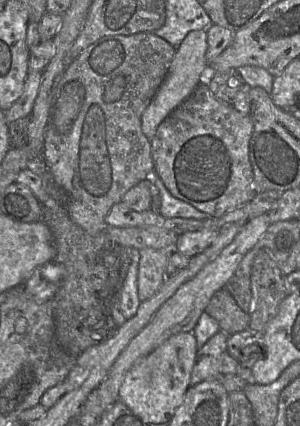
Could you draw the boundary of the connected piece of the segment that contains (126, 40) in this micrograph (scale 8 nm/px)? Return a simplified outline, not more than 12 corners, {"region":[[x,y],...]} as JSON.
{"region":[[100,38],[55,88],[42,161],[72,221],[154,173],[142,114],[176,48]]}

